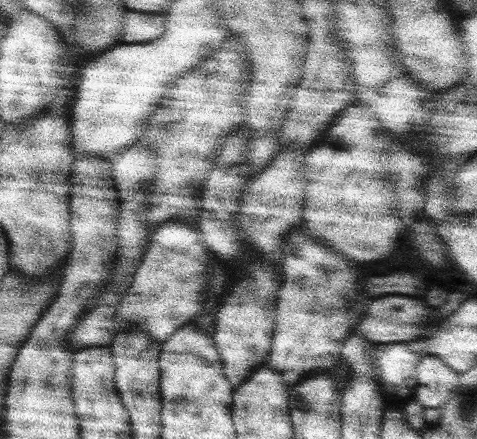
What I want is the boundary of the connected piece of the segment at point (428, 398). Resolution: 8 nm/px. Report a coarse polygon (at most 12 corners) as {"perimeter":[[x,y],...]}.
{"perimeter":[[424,356],[414,397],[440,407],[454,396],[460,373],[436,356]]}

